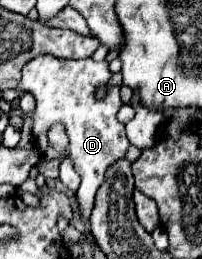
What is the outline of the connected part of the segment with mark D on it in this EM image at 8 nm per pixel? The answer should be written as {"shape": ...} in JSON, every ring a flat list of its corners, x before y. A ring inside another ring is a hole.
{"shape":[[39,55,39,57,35,57,33,61,29,61,23,67,23,77,21,77,21,83,19,83,19,91,23,89,23,91,31,93,35,97,35,101,37,101,37,107,33,111,31,133,33,133,33,143,41,151,41,157,43,159,55,159,59,155,47,143,47,131,49,131,49,127,53,123,63,123,65,129,67,129,67,135,71,139,71,143,69,143,69,159,73,161,73,167,75,167,75,171,81,177,81,187,77,191,77,201,79,201,79,213,81,213,83,223,85,223,85,231,83,233,91,233,91,229,89,229,91,207,95,203,97,189,103,185,107,167,111,167,111,163,117,163,119,159,123,159,127,155,127,149,129,149,129,141,125,137,125,125,117,121,117,111,123,105,121,103,121,97,119,97,119,87,107,87,109,79,111,79,111,73,109,73,109,67,105,63,95,63,93,59,73,61,73,59,55,59,51,55],[97,87,107,87,107,91,105,91,105,95,101,99,95,99]]}

